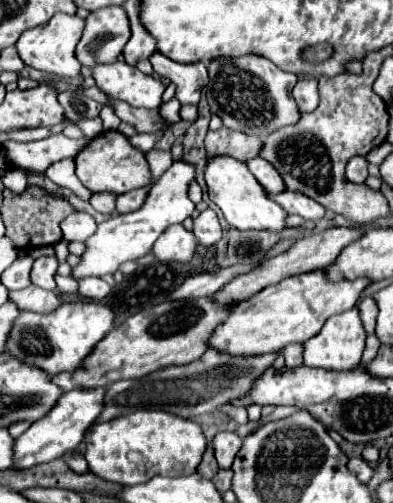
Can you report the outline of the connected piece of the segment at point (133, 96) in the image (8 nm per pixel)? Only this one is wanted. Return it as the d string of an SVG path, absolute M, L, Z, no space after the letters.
M119 59L111 65L95 65L93 67L95 85L111 95L113 99L125 101L131 107L157 109L161 105L161 97L165 91L165 83L145 75L137 67Z

